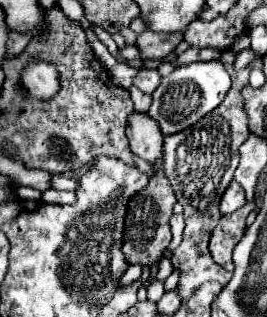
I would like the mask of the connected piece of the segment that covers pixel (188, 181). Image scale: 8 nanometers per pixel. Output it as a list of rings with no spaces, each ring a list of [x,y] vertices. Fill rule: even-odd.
[[[229,50],[222,51],[220,60],[229,73],[232,86],[227,92],[225,100],[219,108],[209,112],[209,116],[203,116],[197,124],[187,128],[185,132],[177,132],[173,136],[165,138],[163,146],[163,164],[165,174],[169,176],[169,182],[173,184],[177,202],[183,206],[185,216],[185,232],[181,244],[171,252],[173,268],[179,270],[179,284],[177,294],[183,300],[189,300],[193,292],[209,280],[215,280],[219,284],[227,284],[231,280],[231,272],[223,270],[209,252],[209,238],[213,228],[217,226],[221,212],[219,212],[219,200],[227,186],[233,180],[233,172],[239,164],[239,146],[249,138],[249,128],[245,120],[245,110],[241,110],[241,88],[249,82],[245,70],[235,70],[235,54]]]

